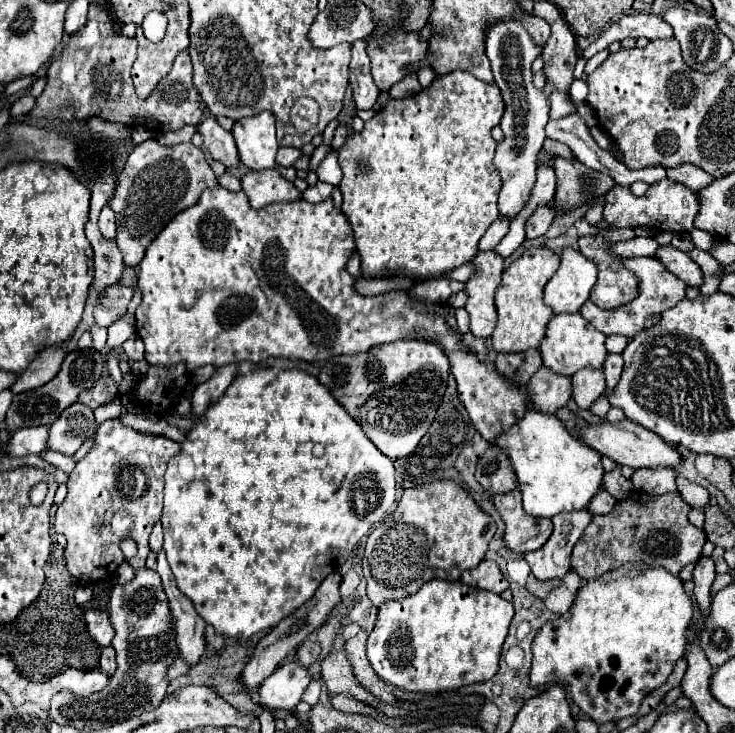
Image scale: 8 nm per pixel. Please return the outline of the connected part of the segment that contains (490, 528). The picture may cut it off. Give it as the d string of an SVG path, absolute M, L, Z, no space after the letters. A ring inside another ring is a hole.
M437 480L405 490L397 508L369 534L365 546L361 568L371 604L379 608L383 602L403 600L433 578L457 582L465 570L483 560L493 534L495 522L491 516L459 484Z

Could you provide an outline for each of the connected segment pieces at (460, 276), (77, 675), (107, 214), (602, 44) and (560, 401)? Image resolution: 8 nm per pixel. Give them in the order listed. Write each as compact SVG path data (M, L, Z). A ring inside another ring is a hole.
M465 264L463 268L457 268L455 272L451 272L451 278L453 280L459 280L459 282L467 282L475 272L477 272L475 264Z
M65 668L59 674L55 674L53 682L57 684L59 690L67 690L71 692L75 698L83 698L89 694L95 694L99 690L103 690L109 682L107 676L103 676L99 672L99 668L95 670L77 670L77 668Z
M103 206L99 216L99 228L105 238L115 238L115 212L111 212L111 206Z
M635 12L623 16L619 22L611 24L609 30L605 30L591 46L583 50L583 58L591 58L597 52L605 50L613 42L621 42L625 38L639 38L645 36L649 40L661 40L661 38L671 38L673 28L657 14L649 12Z
M545 366L531 378L527 386L531 404L543 412L557 412L571 398L571 378L553 374Z

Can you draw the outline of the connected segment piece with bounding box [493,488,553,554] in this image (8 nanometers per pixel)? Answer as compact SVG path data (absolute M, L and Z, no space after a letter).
M515 488L513 492L499 494L493 498L501 520L505 522L503 542L515 554L527 554L539 550L553 532L551 520L539 520L525 514L521 506L521 492Z

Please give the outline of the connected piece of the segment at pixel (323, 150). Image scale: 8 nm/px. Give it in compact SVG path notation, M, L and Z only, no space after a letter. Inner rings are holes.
M321 144L321 146L317 146L315 150L313 150L313 154L311 154L311 160L309 160L309 170L311 172L317 172L317 168L319 168L319 164L325 160L325 156L327 154L331 154L333 152L333 148L331 148L331 144Z

